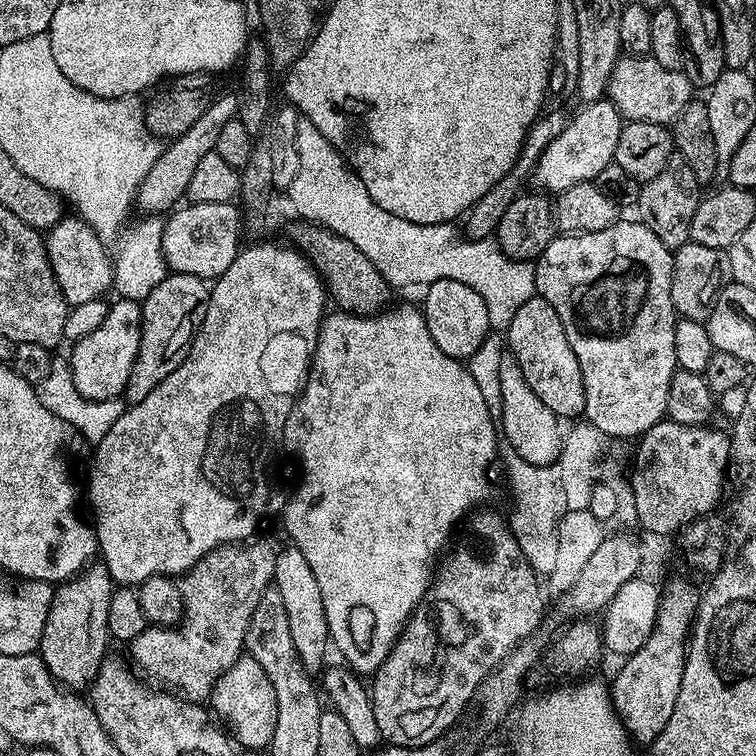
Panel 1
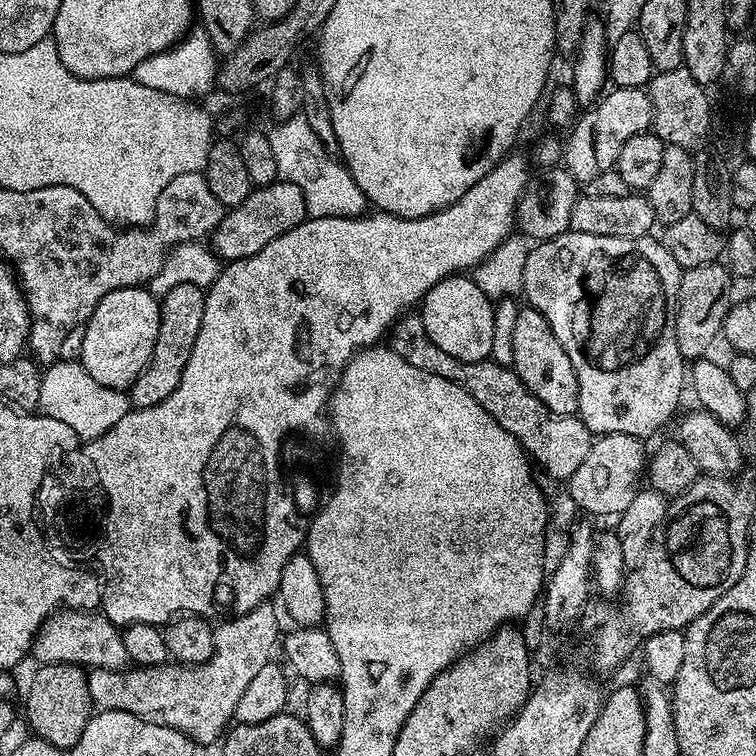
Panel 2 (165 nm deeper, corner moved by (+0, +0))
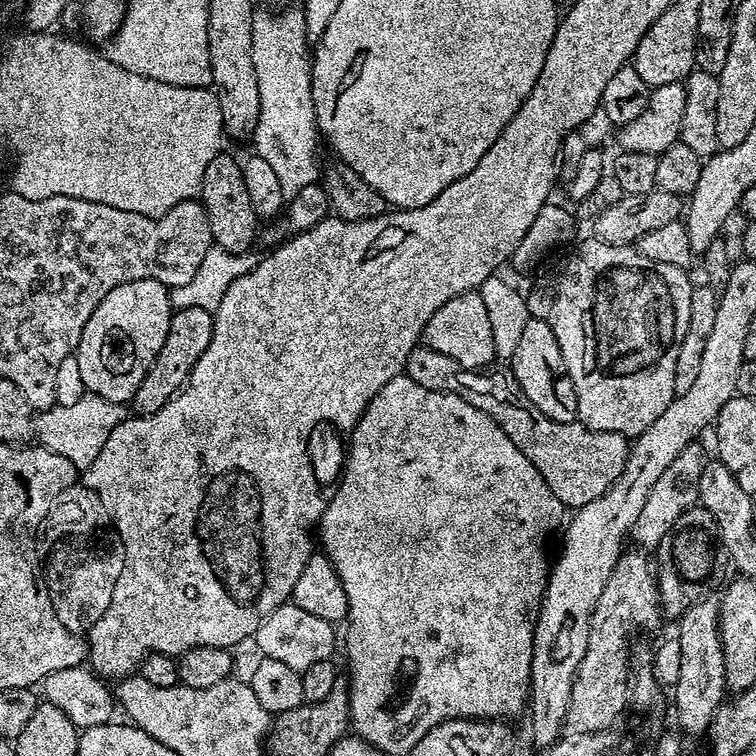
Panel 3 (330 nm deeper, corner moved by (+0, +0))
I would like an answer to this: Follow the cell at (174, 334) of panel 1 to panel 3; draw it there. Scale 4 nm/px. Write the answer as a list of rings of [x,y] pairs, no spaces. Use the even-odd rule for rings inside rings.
[[[186,306],[173,311],[166,342],[162,342],[158,358],[154,358],[146,378],[142,378],[142,386],[138,386],[138,390],[131,398],[130,408],[135,415],[158,414],[158,410],[162,410],[162,406],[166,406],[166,402],[170,402],[188,383],[188,375],[194,370],[198,358],[202,358],[202,350],[210,346],[210,334],[214,334],[212,317],[213,313],[198,306]]]

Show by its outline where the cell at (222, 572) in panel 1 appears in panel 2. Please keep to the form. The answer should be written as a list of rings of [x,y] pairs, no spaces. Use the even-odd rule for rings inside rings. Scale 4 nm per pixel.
[[[272,602],[259,604],[249,612],[221,619],[212,629],[214,654],[201,664],[169,662],[156,668],[91,669],[88,689],[93,705],[100,710],[122,710],[158,726],[170,726],[200,746],[212,744],[216,739],[217,743],[233,723],[238,698],[242,698],[253,678],[265,675],[267,668],[264,667],[272,651],[275,648],[277,651],[282,636],[281,613],[278,608],[276,613],[274,605]]]

